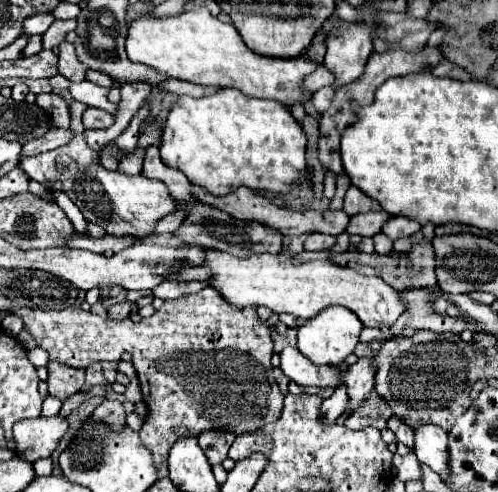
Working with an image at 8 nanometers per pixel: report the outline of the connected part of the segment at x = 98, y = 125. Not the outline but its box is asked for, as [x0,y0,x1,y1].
[82,107,114,129]

